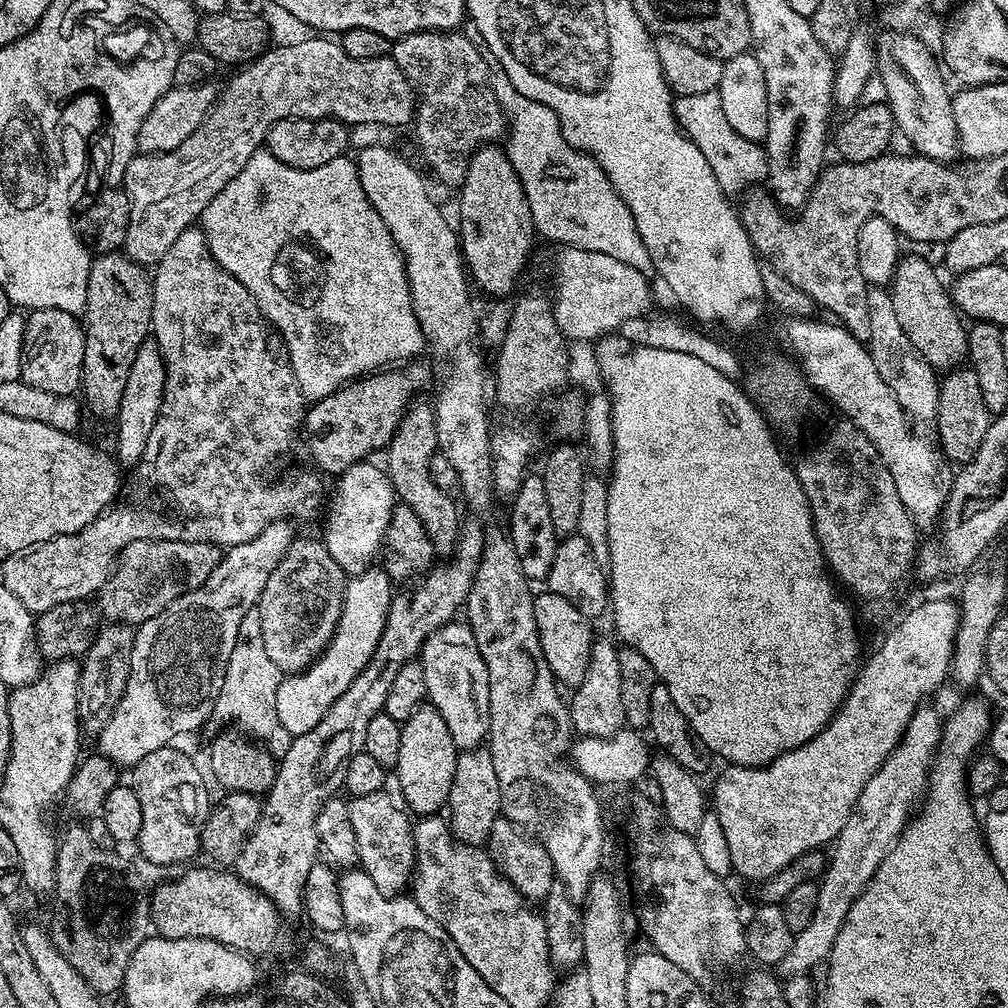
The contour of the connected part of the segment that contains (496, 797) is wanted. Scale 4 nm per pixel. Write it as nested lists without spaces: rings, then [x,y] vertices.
[[[491,747],[466,748],[457,755],[454,782],[446,805],[446,819],[453,836],[464,846],[480,846],[492,835],[494,822],[501,815],[498,774],[494,770]]]

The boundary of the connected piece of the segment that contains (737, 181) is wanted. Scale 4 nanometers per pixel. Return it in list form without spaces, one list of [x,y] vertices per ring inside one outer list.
[[[719,91],[681,96],[675,101],[674,107],[676,120],[688,138],[699,146],[702,154],[706,154],[706,162],[712,164],[720,188],[725,194],[740,191],[743,193],[749,186],[767,177],[768,153],[757,141],[747,140],[742,134],[738,134],[738,130],[734,130],[734,126],[730,126],[726,114],[722,112],[722,98]]]

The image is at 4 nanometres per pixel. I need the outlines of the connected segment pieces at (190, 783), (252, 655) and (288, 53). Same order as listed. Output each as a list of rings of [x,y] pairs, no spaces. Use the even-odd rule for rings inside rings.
[[[176,746],[159,748],[152,764],[138,762],[131,769],[131,787],[144,801],[144,817],[138,847],[141,857],[154,864],[187,865],[201,851],[200,829],[208,804],[208,788],[200,768]],[[205,807],[205,808],[204,808]],[[201,815],[201,816],[200,816]]]
[[[250,611],[240,623],[240,633],[230,654],[230,662],[226,666],[220,692],[216,696],[216,704],[212,707],[212,716],[215,719],[229,720],[232,723],[229,725],[235,726],[243,735],[262,742],[263,747],[276,758],[284,755],[290,743],[276,709],[276,695],[281,679],[278,666],[274,666],[270,658],[266,658],[266,646],[262,646],[260,617],[255,611]]]
[[[313,35],[313,40],[296,40],[285,48],[269,47],[255,60],[247,61],[240,72],[219,93],[208,116],[178,146],[169,152],[150,152],[137,154],[126,168],[122,189],[129,198],[129,226],[125,231],[123,251],[135,263],[154,266],[178,242],[178,234],[193,227],[201,214],[210,206],[212,199],[222,191],[246,166],[255,152],[261,151],[267,141],[268,132],[279,120],[295,118],[298,120],[343,120],[349,126],[355,124],[398,124],[411,125],[418,103],[418,97],[411,81],[394,62],[391,55],[378,58],[350,58],[342,45],[332,38]]]

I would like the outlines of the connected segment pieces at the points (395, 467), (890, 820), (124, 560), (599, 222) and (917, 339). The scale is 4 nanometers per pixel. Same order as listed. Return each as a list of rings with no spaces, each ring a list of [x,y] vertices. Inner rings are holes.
[[[416,402],[404,413],[402,422],[396,427],[392,441],[388,443],[386,455],[388,464],[386,471],[392,489],[396,491],[396,499],[401,504],[409,504],[418,514],[422,526],[430,534],[430,542],[434,546],[437,557],[448,558],[455,553],[456,543],[460,541],[462,519],[460,508],[456,505],[453,493],[447,488],[438,486],[430,474],[430,462],[438,455],[436,441],[436,409],[431,403]]]
[[[921,706],[912,715],[898,746],[888,755],[886,762],[882,762],[870,782],[862,786],[862,794],[858,794],[858,802],[852,807],[850,818],[846,818],[846,826],[842,826],[836,839],[831,841],[832,856],[830,852],[824,875],[818,880],[818,902],[814,918],[810,918],[806,930],[793,935],[790,954],[786,954],[786,958],[782,958],[778,965],[785,977],[811,973],[815,964],[823,965],[827,961],[850,906],[854,906],[913,815],[912,803],[915,800],[917,803],[925,791],[926,769],[930,757],[937,751],[942,731],[942,716],[928,707]]]
[[[207,540],[134,541],[122,549],[108,580],[99,590],[99,615],[105,621],[117,624],[145,624],[166,610],[170,602],[200,586],[210,576],[214,566],[218,566],[221,555],[221,549]]]
[[[498,66],[489,67],[488,73],[510,133],[506,143],[508,157],[526,190],[526,198],[534,202],[535,231],[552,240],[561,240],[561,245],[610,254],[610,258],[618,258],[618,262],[634,266],[634,270],[651,273],[650,250],[646,250],[646,242],[642,242],[642,234],[638,234],[638,226],[634,226],[634,214],[595,156],[580,152],[566,142],[560,132],[560,120],[550,106],[542,106],[542,102],[518,94],[514,82],[510,82]]]
[[[901,255],[900,261],[896,263],[896,272],[892,275],[890,291],[894,298],[894,315],[898,317],[898,322],[902,325],[902,331],[906,333],[906,338],[922,354],[926,363],[935,370],[951,370],[961,367],[965,363],[968,354],[968,328],[962,319],[961,313],[955,304],[946,284],[940,281],[938,273],[932,269],[932,264],[928,260],[923,260],[920,256]]]

